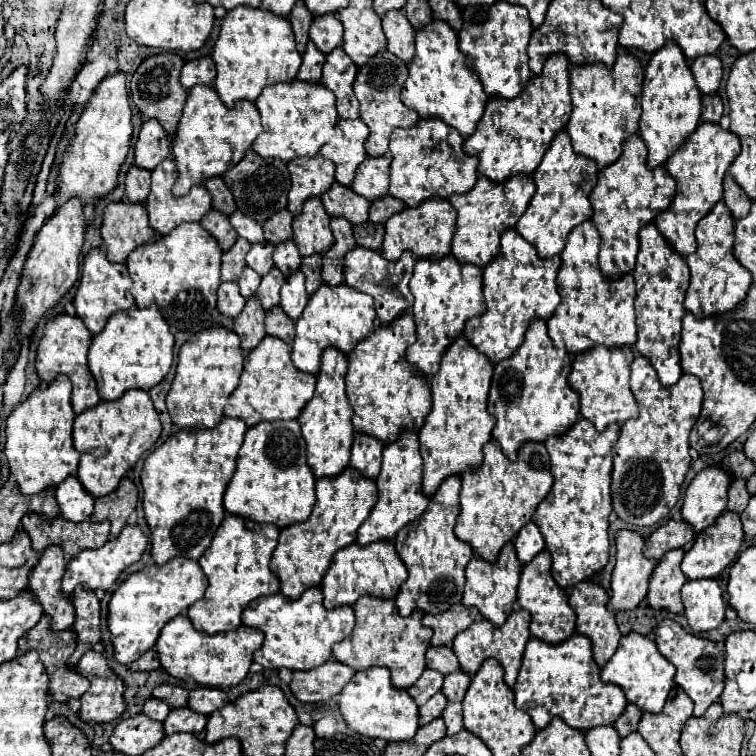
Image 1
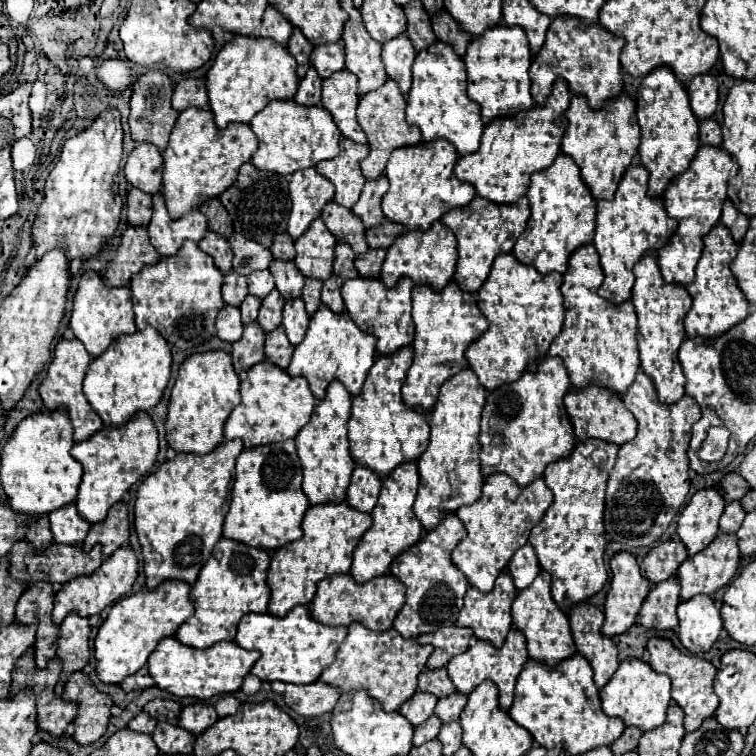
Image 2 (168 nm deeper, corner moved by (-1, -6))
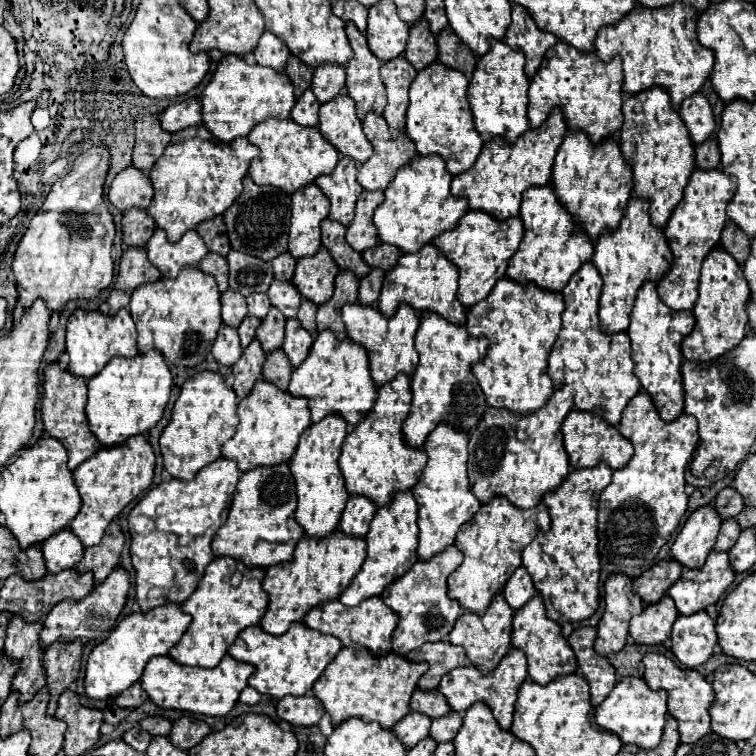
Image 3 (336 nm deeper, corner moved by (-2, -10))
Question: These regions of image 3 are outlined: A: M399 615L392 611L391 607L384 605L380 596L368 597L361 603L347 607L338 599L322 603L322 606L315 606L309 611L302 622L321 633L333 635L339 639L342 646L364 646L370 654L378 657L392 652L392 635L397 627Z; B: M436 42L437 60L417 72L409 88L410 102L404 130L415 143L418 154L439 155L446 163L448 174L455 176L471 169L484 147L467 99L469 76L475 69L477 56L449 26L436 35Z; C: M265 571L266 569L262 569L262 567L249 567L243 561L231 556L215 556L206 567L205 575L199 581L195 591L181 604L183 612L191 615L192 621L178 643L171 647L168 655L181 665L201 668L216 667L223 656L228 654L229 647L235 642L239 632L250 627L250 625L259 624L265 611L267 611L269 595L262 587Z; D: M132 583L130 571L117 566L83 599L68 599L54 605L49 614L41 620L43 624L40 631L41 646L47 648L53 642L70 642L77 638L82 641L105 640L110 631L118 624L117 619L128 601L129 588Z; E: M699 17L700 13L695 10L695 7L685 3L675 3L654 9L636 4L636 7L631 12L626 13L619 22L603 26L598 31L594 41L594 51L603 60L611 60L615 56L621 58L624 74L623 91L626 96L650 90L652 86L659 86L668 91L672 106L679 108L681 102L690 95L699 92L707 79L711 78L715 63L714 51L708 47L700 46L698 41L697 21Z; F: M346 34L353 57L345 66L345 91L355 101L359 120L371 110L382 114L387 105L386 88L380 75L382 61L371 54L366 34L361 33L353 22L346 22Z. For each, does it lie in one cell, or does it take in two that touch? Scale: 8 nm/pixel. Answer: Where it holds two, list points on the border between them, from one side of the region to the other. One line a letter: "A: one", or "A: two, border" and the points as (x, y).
A: one
B: two, border (437, 60), (446, 66), (460, 70), (468, 77)
C: one
D: one
E: one
F: one

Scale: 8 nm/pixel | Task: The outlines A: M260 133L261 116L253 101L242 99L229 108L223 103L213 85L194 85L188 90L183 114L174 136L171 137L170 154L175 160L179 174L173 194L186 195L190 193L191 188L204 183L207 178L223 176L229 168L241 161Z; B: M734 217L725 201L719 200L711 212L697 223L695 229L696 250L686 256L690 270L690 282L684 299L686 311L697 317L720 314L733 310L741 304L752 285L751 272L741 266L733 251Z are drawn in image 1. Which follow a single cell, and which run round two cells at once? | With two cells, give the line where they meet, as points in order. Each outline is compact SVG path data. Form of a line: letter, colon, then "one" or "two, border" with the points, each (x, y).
A: one
B: one

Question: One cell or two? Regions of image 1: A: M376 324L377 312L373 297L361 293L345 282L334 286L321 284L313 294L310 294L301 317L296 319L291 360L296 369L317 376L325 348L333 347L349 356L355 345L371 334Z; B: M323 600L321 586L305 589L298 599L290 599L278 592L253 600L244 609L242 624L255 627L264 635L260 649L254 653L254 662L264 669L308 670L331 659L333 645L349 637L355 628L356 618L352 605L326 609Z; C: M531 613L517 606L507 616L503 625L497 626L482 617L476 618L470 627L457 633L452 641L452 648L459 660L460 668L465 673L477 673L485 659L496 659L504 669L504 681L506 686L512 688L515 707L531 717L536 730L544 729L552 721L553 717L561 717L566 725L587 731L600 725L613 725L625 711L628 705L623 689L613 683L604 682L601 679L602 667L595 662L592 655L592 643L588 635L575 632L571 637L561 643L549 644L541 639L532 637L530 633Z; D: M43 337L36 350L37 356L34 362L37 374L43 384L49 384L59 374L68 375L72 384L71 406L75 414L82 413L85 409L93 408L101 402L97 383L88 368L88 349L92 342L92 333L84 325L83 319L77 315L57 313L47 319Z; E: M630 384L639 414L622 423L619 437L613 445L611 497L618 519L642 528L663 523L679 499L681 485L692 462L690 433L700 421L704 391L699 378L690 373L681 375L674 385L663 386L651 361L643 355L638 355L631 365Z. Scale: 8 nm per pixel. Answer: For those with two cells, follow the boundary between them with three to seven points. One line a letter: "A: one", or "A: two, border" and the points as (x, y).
A: one
B: one
C: two, border (532, 637), (524, 648), (520, 668), (513, 687)
D: one
E: one

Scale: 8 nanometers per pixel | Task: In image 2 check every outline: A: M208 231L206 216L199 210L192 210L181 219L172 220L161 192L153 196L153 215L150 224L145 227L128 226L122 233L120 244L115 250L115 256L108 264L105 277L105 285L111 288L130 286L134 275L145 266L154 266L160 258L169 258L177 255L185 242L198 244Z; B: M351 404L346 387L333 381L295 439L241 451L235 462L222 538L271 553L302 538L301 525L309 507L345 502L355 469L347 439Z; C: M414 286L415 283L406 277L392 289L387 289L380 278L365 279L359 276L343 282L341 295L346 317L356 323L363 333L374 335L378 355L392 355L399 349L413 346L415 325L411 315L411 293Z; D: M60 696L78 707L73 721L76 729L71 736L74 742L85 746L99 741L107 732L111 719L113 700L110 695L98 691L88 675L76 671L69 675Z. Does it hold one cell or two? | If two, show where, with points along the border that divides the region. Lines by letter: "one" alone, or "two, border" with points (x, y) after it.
A: two, border (145, 228), (149, 243), (161, 257)
B: two, border (293, 439), (295, 452), (301, 467), (301, 491), (311, 506)
C: one
D: one

